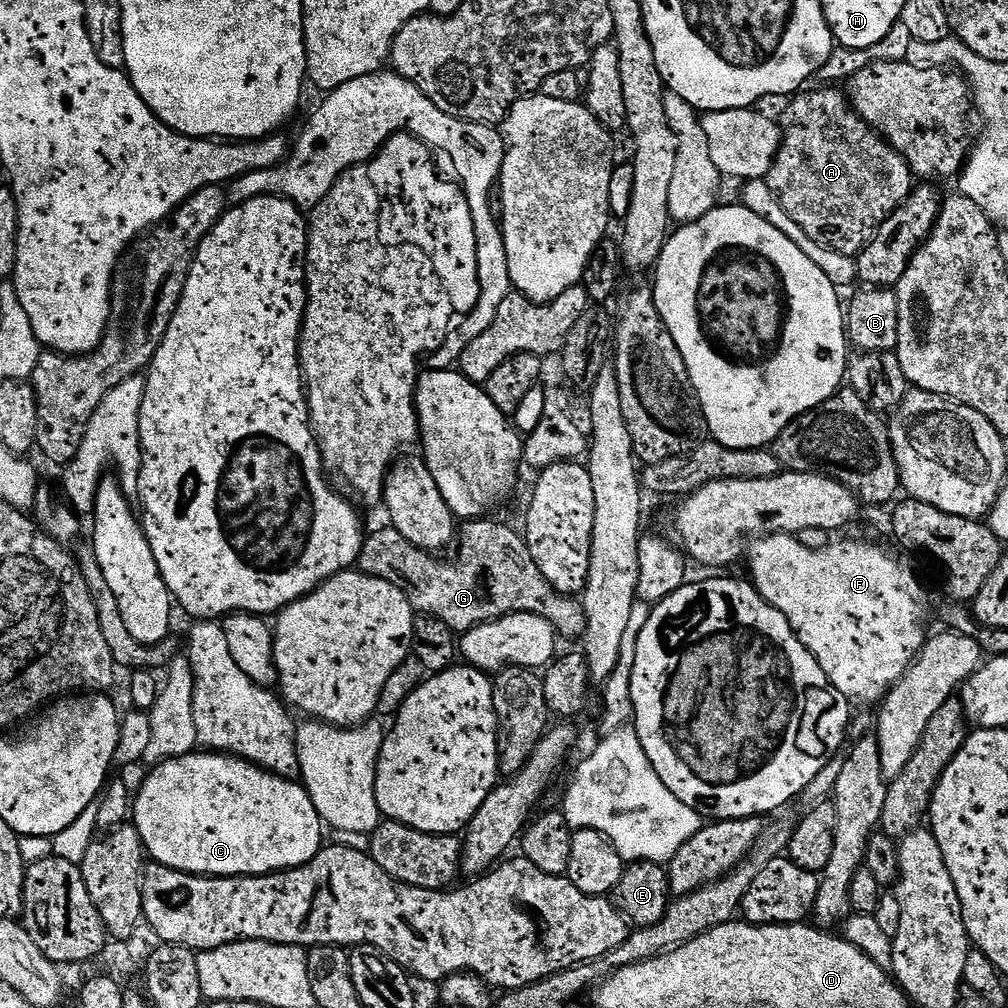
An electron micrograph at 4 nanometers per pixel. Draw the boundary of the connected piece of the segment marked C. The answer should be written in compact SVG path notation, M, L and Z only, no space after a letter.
M197 750L173 760L163 760L162 763L155 765L147 773L139 792L135 793L130 820L138 830L140 841L144 843L145 853L155 863L165 864L167 868L179 872L188 872L191 876L265 876L267 872L285 872L287 868L301 868L302 865L309 864L320 853L325 843L325 829L322 827L320 815L318 810L314 810L314 802L308 797L308 791L304 789L303 783L292 778L276 776L273 772L267 772L264 768L251 764L249 760L241 760L238 756L211 750Z

